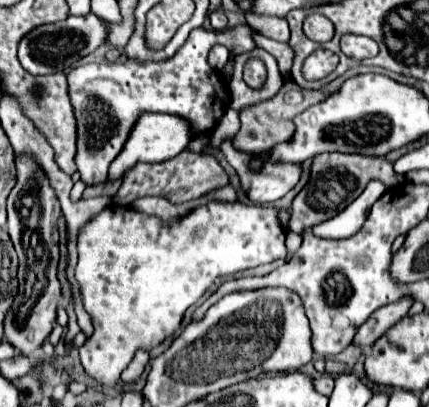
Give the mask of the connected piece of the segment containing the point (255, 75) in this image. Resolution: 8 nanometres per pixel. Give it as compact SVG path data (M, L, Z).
M251 57L247 63L245 63L245 69L243 69L243 79L249 87L253 89L261 89L265 85L265 79L267 79L267 69L265 69L265 63L257 57Z

